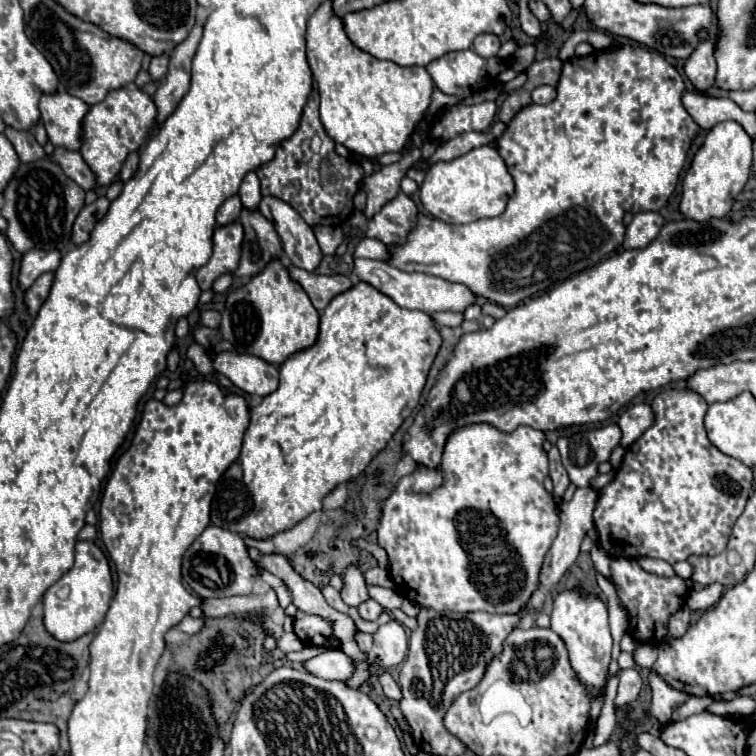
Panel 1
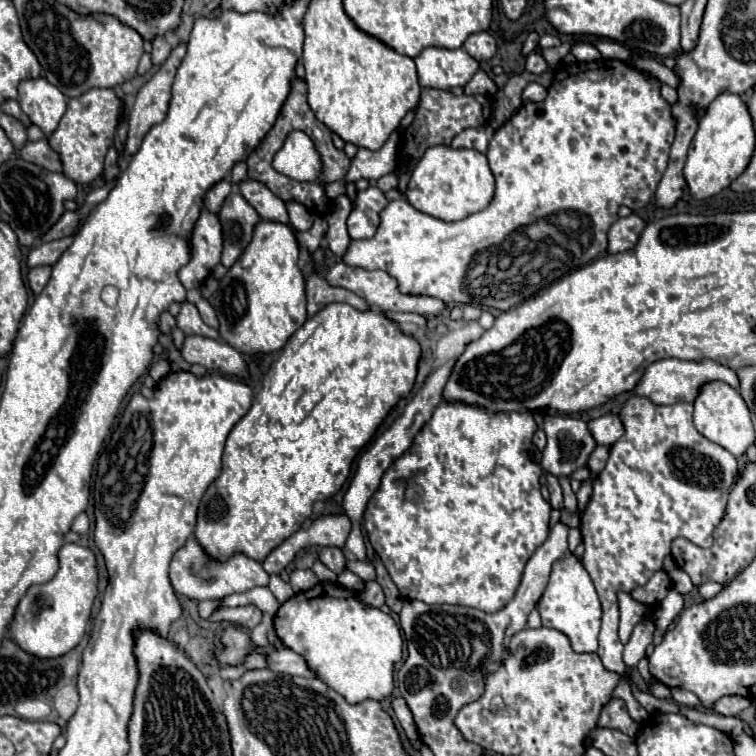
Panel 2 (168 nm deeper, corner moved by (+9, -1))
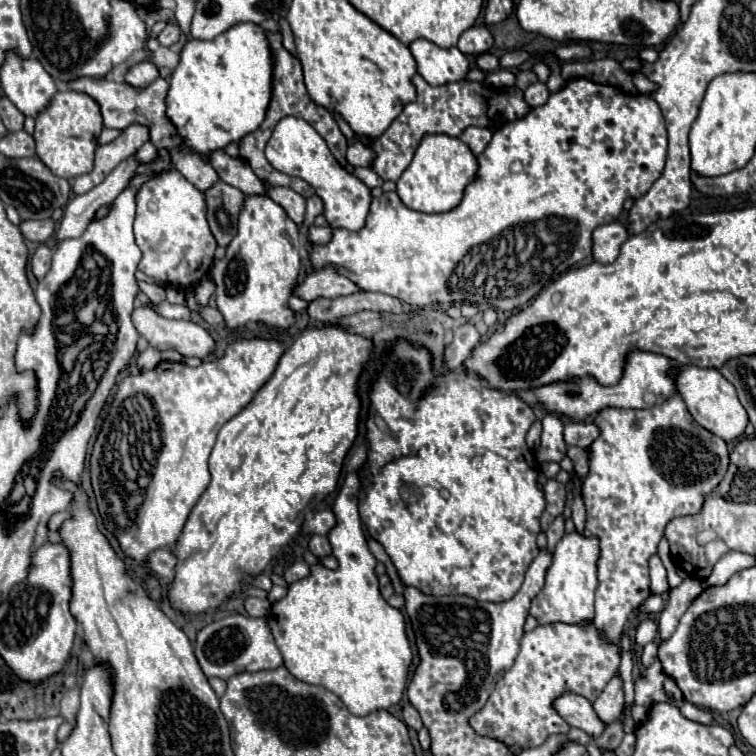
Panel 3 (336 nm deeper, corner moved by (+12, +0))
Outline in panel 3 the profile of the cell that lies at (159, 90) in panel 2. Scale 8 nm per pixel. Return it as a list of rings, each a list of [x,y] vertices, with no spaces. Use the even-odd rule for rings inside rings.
[[[132,123],[120,133],[116,141],[108,145],[100,145],[96,149],[94,169],[72,181],[74,193],[82,195],[82,193],[88,193],[92,187],[100,185],[110,171],[114,171],[122,161],[134,155],[146,141],[150,141],[150,127],[142,123]]]

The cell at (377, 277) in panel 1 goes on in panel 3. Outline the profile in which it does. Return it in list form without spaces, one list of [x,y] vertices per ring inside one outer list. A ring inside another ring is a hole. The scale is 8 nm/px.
[[[322,267],[318,271],[312,271],[298,287],[296,295],[300,295],[306,301],[312,301],[316,297],[340,297],[340,295],[352,295],[362,291],[354,281],[340,275],[334,267]]]

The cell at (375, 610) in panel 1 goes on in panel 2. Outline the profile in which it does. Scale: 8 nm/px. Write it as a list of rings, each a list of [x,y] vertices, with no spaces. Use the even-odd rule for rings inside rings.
[[[373,580],[373,582],[367,582],[365,584],[365,592],[363,592],[363,602],[369,604],[369,606],[375,606],[375,608],[381,608],[385,604],[385,594],[383,594],[383,588]]]

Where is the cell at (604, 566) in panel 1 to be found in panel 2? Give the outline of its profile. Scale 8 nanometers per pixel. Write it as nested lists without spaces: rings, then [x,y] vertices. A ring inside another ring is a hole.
[[[619,592],[619,608],[621,608],[621,622],[619,622],[619,638],[623,644],[629,642],[633,628],[649,616],[649,608],[633,600],[631,594]]]

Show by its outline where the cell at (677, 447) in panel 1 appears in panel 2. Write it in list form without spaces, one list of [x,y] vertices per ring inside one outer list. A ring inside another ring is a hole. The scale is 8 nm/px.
[[[631,396],[619,410],[623,422],[623,436],[611,446],[609,460],[603,472],[593,482],[591,500],[581,514],[581,534],[585,544],[583,566],[589,572],[601,606],[601,632],[599,632],[599,650],[597,654],[603,660],[603,666],[611,672],[625,672],[625,662],[621,658],[623,644],[617,636],[619,628],[619,604],[617,592],[633,592],[637,586],[643,586],[659,568],[663,558],[671,550],[671,540],[683,536],[701,548],[713,544],[713,530],[721,522],[727,506],[727,496],[731,486],[739,476],[737,460],[723,446],[709,442],[693,426],[693,404],[677,402],[671,406],[655,406],[647,398]]]

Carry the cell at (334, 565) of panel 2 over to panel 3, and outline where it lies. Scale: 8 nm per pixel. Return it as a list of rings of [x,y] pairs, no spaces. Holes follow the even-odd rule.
[[[314,535],[314,537],[310,537],[308,547],[310,547],[310,551],[312,551],[316,557],[328,557],[328,555],[332,555],[332,547],[330,547],[330,543],[328,543],[328,537]]]

